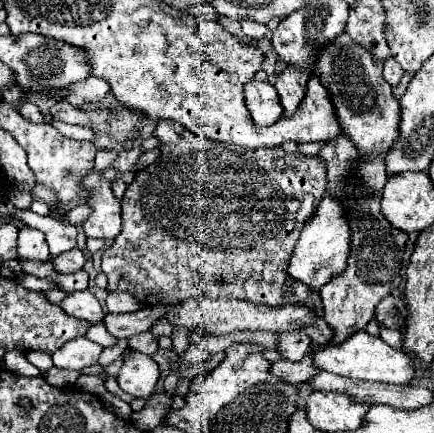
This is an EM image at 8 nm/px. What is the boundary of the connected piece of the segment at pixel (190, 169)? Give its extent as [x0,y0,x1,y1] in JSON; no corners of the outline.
[102,121,332,345]

